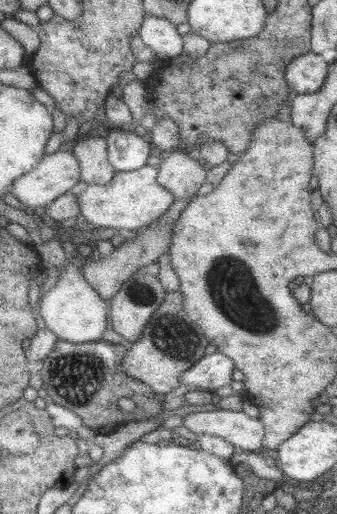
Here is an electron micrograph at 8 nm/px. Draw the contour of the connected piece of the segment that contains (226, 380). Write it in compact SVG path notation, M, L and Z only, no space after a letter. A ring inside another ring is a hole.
M221 352L204 355L186 373L180 374L180 384L188 384L193 390L216 391L231 386L236 365Z

